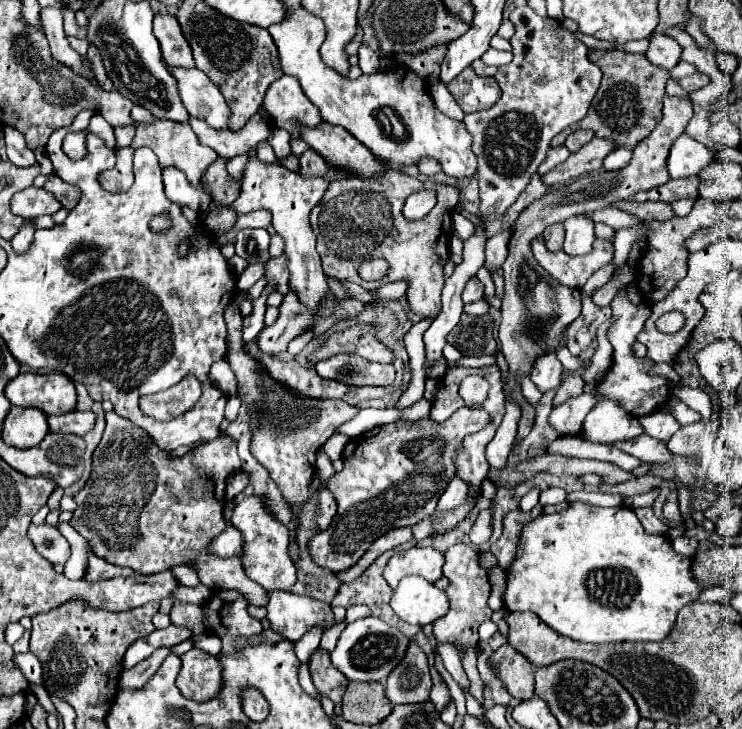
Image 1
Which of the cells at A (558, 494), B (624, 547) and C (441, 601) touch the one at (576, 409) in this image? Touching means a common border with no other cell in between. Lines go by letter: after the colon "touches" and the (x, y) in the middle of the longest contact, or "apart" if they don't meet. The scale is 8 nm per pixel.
A: apart
B: apart
C: apart

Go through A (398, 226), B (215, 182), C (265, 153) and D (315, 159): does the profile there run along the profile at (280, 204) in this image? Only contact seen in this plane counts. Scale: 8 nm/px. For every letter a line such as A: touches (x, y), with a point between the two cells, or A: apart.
A: touches (315, 234)
B: touches (237, 196)
C: touches (262, 161)
D: touches (308, 177)

